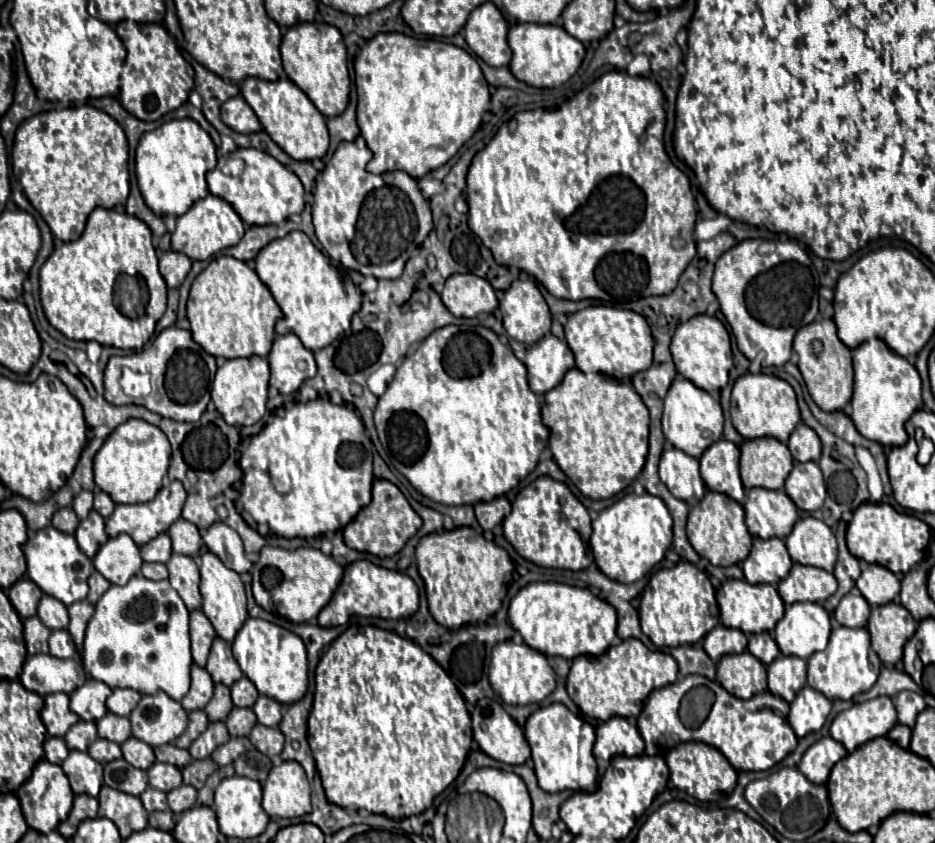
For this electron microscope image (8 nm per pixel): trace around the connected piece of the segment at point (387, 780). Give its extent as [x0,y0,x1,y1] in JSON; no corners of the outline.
[307,626,474,820]

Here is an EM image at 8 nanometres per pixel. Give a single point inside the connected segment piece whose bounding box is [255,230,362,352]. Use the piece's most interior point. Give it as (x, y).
(316, 305)

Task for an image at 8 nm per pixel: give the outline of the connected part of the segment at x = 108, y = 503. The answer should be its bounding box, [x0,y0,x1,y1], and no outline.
[93,490,115,518]

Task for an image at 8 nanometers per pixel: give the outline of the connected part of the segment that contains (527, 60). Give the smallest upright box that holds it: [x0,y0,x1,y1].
[507,24,585,88]

